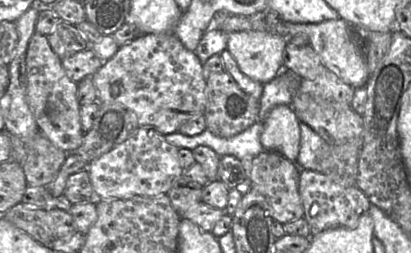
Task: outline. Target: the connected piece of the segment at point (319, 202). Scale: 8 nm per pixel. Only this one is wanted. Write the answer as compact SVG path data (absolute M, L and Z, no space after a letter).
M357 137L341 145L324 144L318 152L321 172L301 169L298 190L311 236L325 230L344 227L354 229L359 217L368 212L371 203L357 187L358 159L363 146L363 137Z

